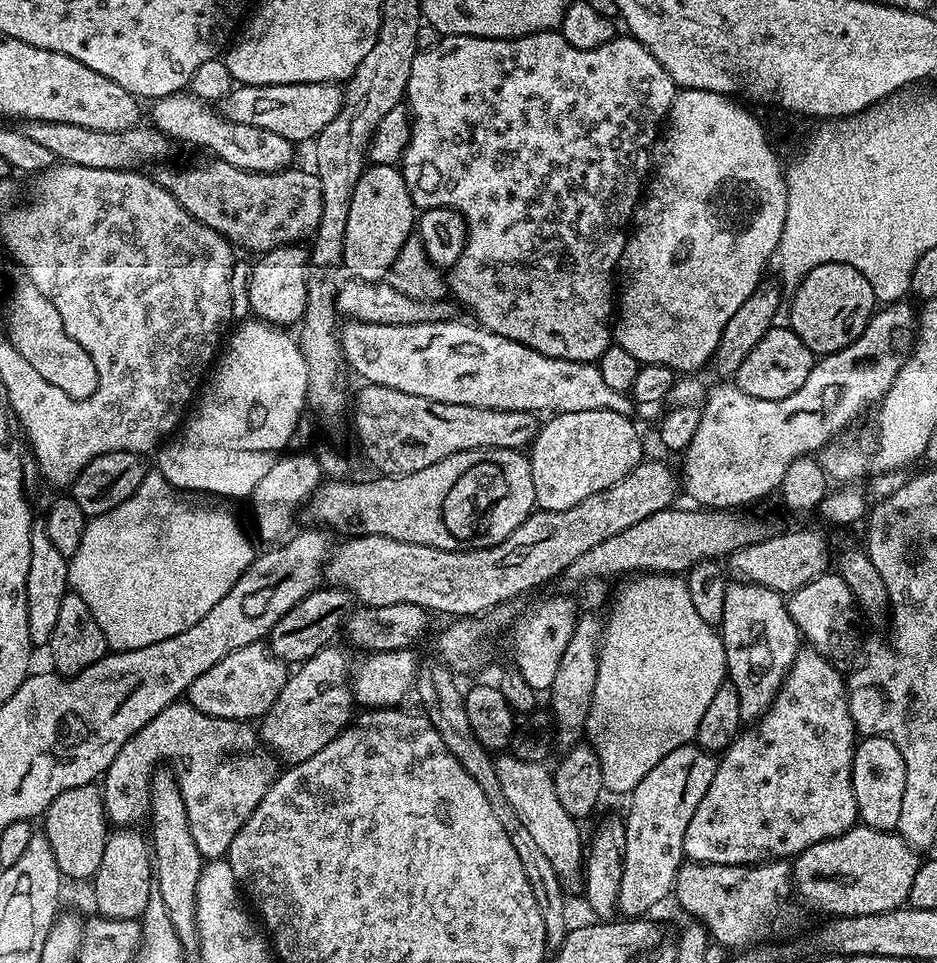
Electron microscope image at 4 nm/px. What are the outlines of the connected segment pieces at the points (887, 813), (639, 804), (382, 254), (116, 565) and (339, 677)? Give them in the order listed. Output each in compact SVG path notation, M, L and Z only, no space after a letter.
M864 736L857 743L852 759L852 785L859 823L865 828L896 832L902 794L906 791L906 762L902 762L902 754L890 738Z
M695 743L683 744L678 750L666 754L642 782L627 797L628 816L624 820L626 826L626 866L622 866L622 887L618 890L619 911L628 918L644 918L655 904L663 902L667 896L673 895L678 878L678 870L685 863L684 843L686 842L686 826L690 826L690 818L694 818L694 810L698 810L698 802L702 802L706 790L710 790L710 782L714 782L717 757L705 752Z
M372 164L371 166L365 167L361 177L358 178L357 185L354 186L353 198L350 200L349 217L346 223L344 259L342 264L345 269L348 267L347 275L357 280L368 280L371 282L383 281L392 271L392 263L394 262L394 258L398 258L398 250L402 250L402 246L406 242L406 238L413 235L414 225L417 223L417 220L418 209L410 198L410 190L404 181L403 171L394 164Z
M149 470L142 478L142 486L122 506L89 519L82 542L68 562L68 586L90 606L90 614L102 626L109 649L129 652L174 638L174 634L202 622L207 612L230 594L234 582L252 564L254 551L251 538L227 506L208 494L181 494L160 471Z
M336 647L323 648L318 654L303 661L289 675L274 706L270 706L268 713L259 721L259 735L273 749L277 748L275 751L282 760L284 755L285 765L300 764L318 754L318 750L322 750L322 746L340 735L353 719L354 697L350 683L350 664L348 668L343 650Z

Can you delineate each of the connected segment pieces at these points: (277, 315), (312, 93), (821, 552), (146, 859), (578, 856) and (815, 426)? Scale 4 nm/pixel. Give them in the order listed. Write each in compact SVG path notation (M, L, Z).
M284 244L280 248L272 248L263 253L260 260L252 268L248 276L248 304L252 307L251 315L258 320L267 320L277 326L292 326L288 324L300 322L307 304L306 276L309 265L309 249L300 244Z
M241 84L233 87L229 96L222 101L225 120L242 122L246 126L262 126L262 130L274 130L282 138L293 142L312 142L324 130L344 104L344 91L340 84L287 84L286 86L250 86Z
M780 532L777 536L765 535L764 539L742 546L727 557L726 568L737 581L757 584L781 594L790 594L806 582L823 576L830 568L828 544L816 532Z
M122 826L108 835L102 863L92 879L96 912L101 916L115 920L139 919L148 904L148 898L154 889L154 862L149 841L140 830L132 826Z
M509 754L501 760L497 759L495 766L507 801L514 806L518 818L522 818L523 825L554 866L561 886L569 893L579 893L586 859L586 840L585 837L584 840L580 837L581 825L570 814L566 814L566 810L562 810L562 802L558 802L558 794L554 794L549 765L538 761L524 761L515 754Z
M897 302L881 307L873 312L866 330L862 330L862 334L854 342L850 342L850 346L846 346L837 352L830 352L821 355L815 361L810 370L810 374L806 378L806 382L802 382L802 386L798 390L794 390L794 394L790 394L781 400L759 400L750 394L746 394L734 382L720 382L720 385L709 387L706 399L702 404L700 421L698 422L698 431L694 433L694 438L690 442L690 446L684 449L682 459L684 459L684 472L682 468L682 488L689 492L694 499L697 500L697 505L703 506L708 510L740 510L743 509L743 504L752 504L755 500L760 500L763 496L768 496L772 491L774 493L781 487L783 476L791 469L791 464L796 462L800 456L812 456L819 453L820 449L827 448L829 444L837 439L836 435L843 430L847 424L852 424L868 407L879 405L883 400L884 395L890 390L890 386L894 382L894 378L898 374L898 370L902 370L902 366L908 357L911 356L913 347L916 343L916 329L918 327L918 312L914 307L911 308L908 302Z

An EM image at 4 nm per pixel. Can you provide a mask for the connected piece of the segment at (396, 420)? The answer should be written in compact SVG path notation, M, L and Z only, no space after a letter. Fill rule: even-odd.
M365 383L364 389L356 396L356 432L360 435L360 444L368 455L368 460L377 468L377 473L385 476L405 476L450 454L475 448L514 448L524 450L535 440L538 431L538 420L533 413L498 410L497 408L475 408L434 402L430 398L418 398L418 394L402 394L402 390L390 390L390 386L378 386Z

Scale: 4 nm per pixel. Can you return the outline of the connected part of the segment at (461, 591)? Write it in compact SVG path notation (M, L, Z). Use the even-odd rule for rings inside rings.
M641 459L637 468L628 476L624 476L606 490L595 492L592 496L582 498L578 506L570 506L570 510L546 512L533 511L510 538L498 542L498 546L490 546L482 550L469 552L447 552L434 546L418 546L414 542L398 542L385 536L353 536L345 539L345 544L331 553L326 565L326 580L329 585L345 588L363 607L394 606L395 604L413 604L422 606L429 613L445 612L448 618L463 618L487 614L499 604L515 601L515 596L524 596L543 584L555 581L577 558L582 558L586 550L598 546L598 542L606 542L606 538L614 538L614 534L622 534L622 530L630 530L630 526L658 514L662 510L673 507L677 503L678 472L660 460Z

